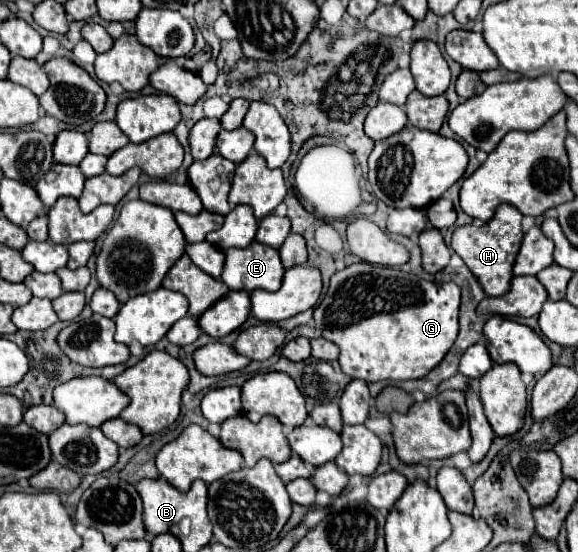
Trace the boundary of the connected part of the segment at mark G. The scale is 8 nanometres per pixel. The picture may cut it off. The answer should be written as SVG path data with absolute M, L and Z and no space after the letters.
M353 263L331 277L325 299L319 307L315 307L315 323L321 337L333 341L341 349L339 365L345 375L363 379L367 383L383 379L423 379L443 361L459 335L459 303L461 289L455 283L433 283L401 269L371 263Z

